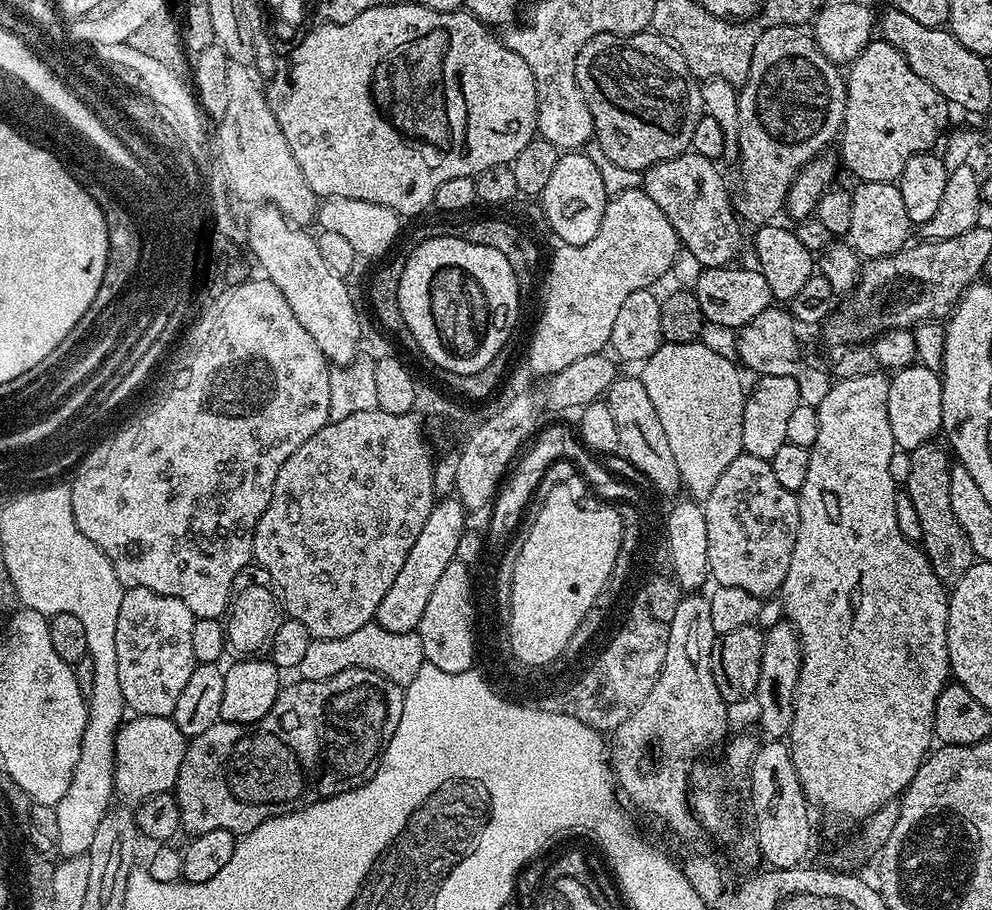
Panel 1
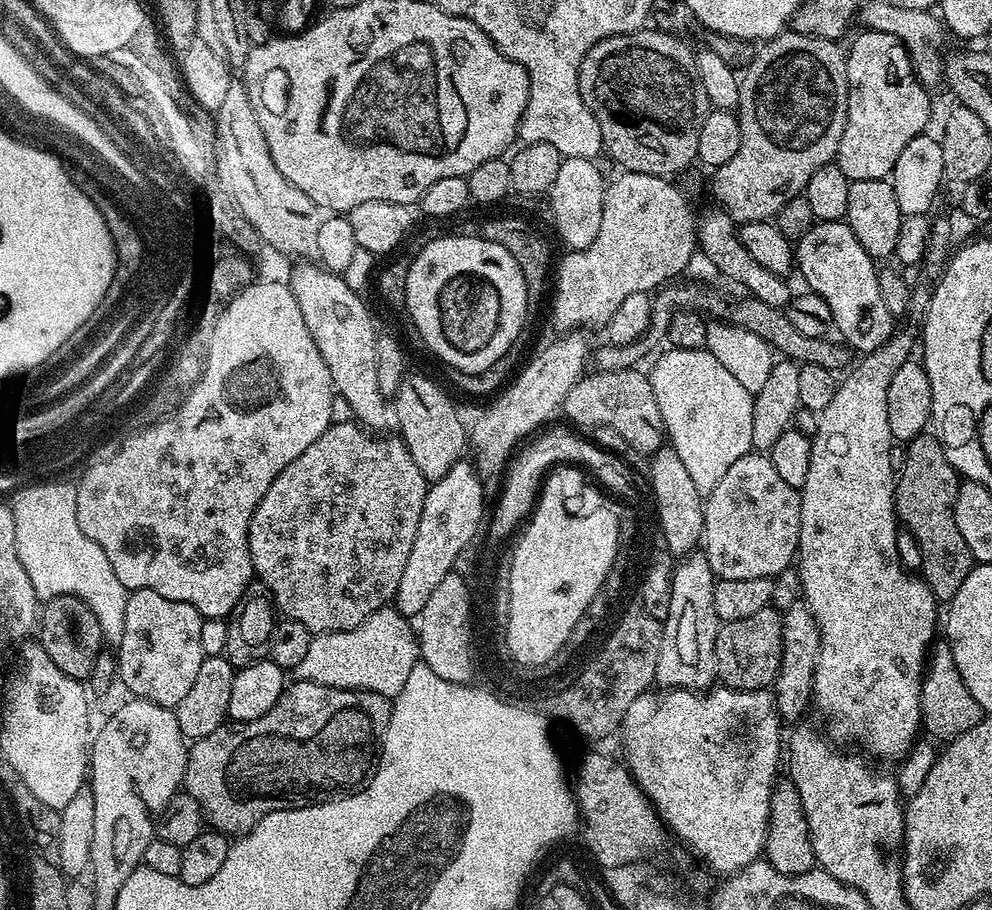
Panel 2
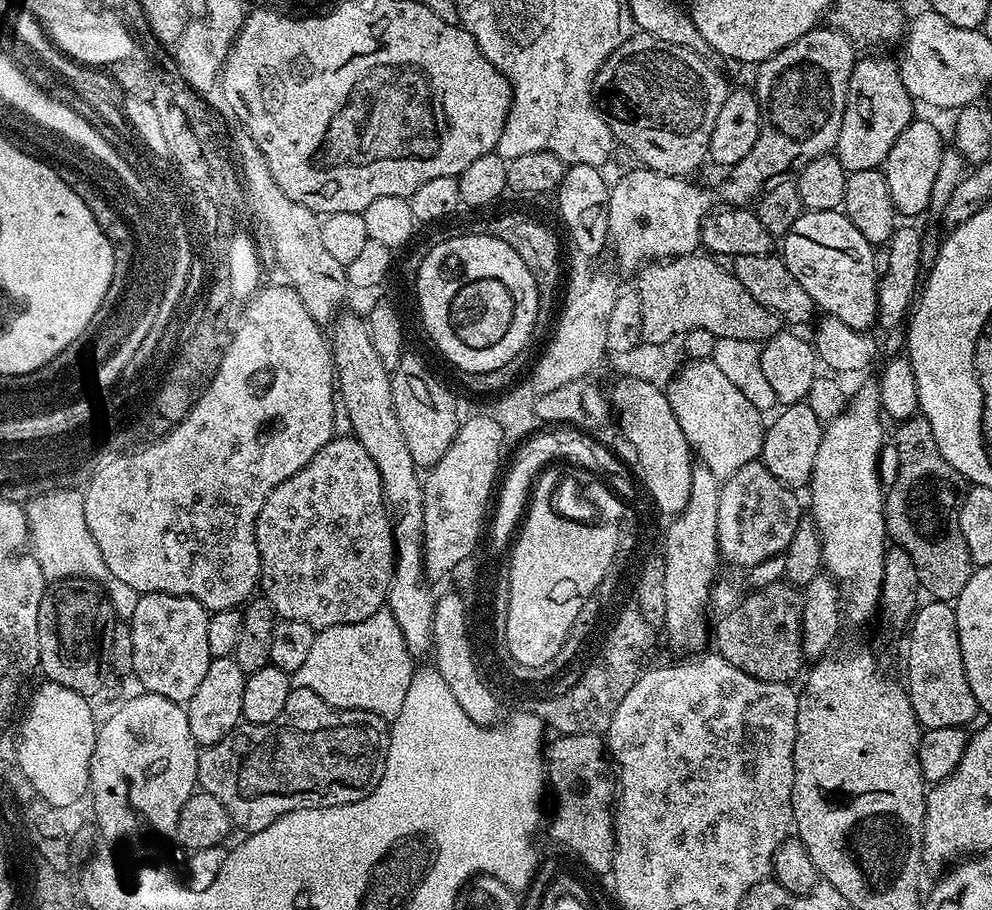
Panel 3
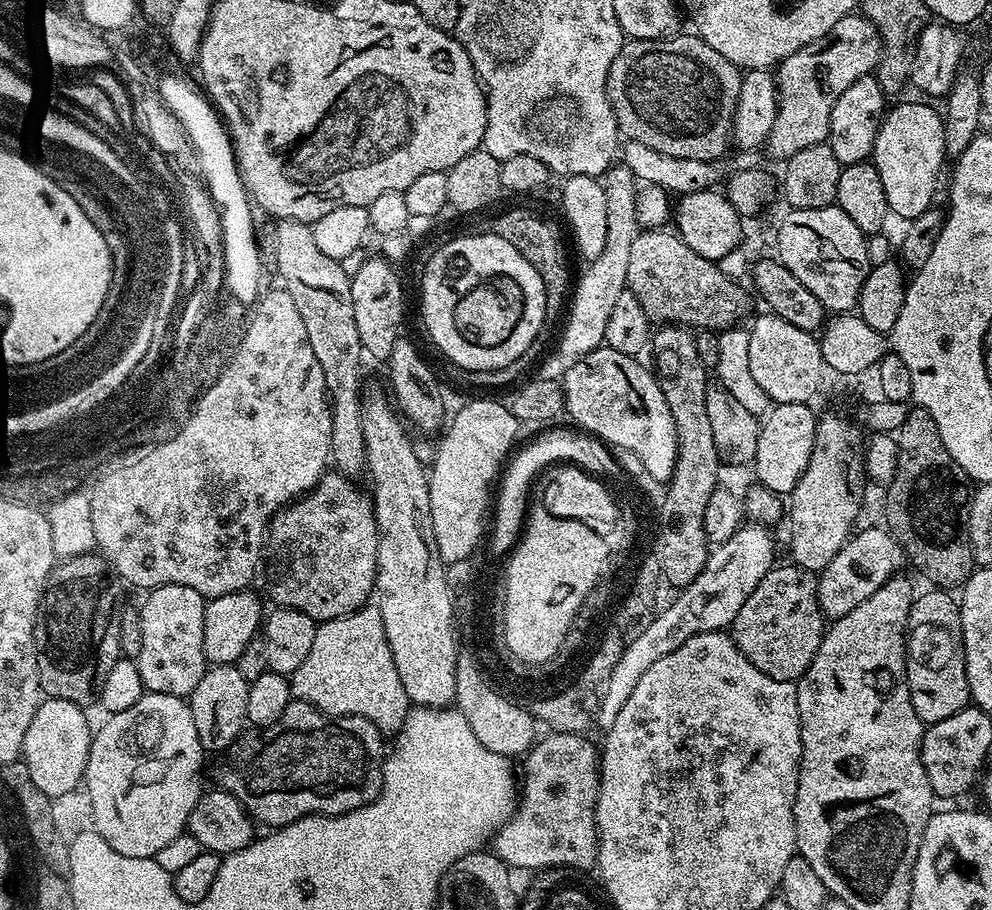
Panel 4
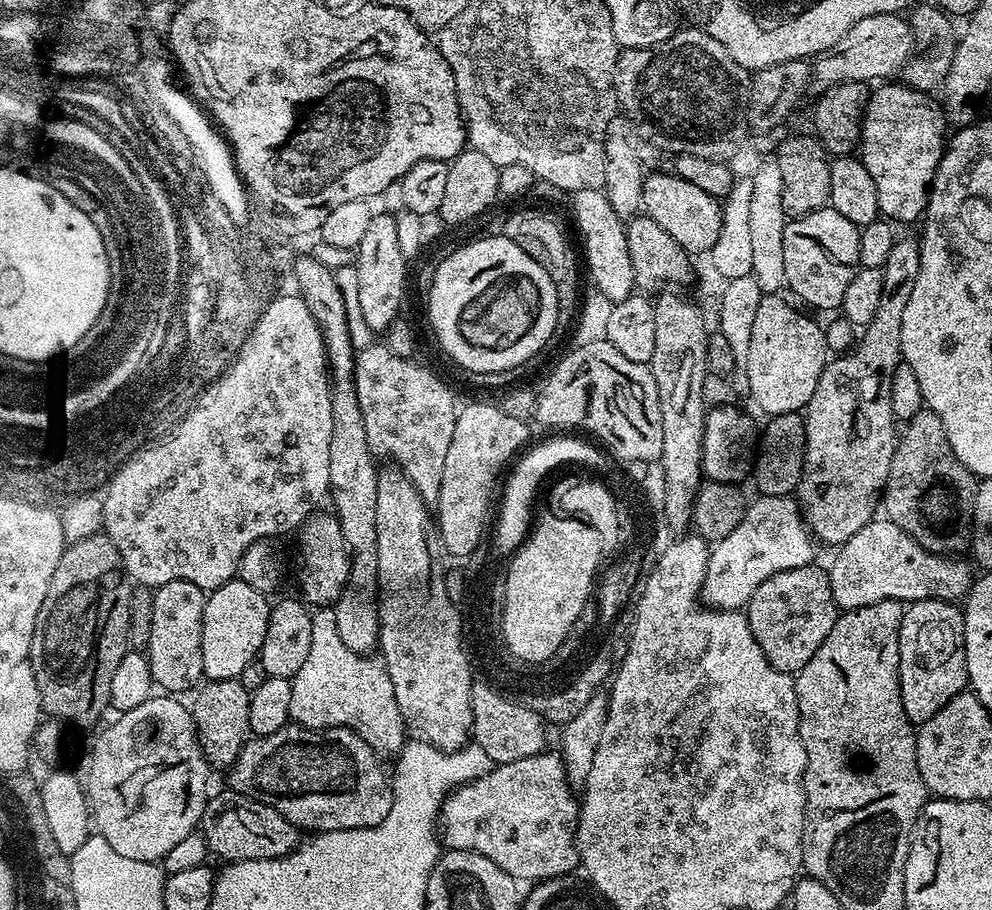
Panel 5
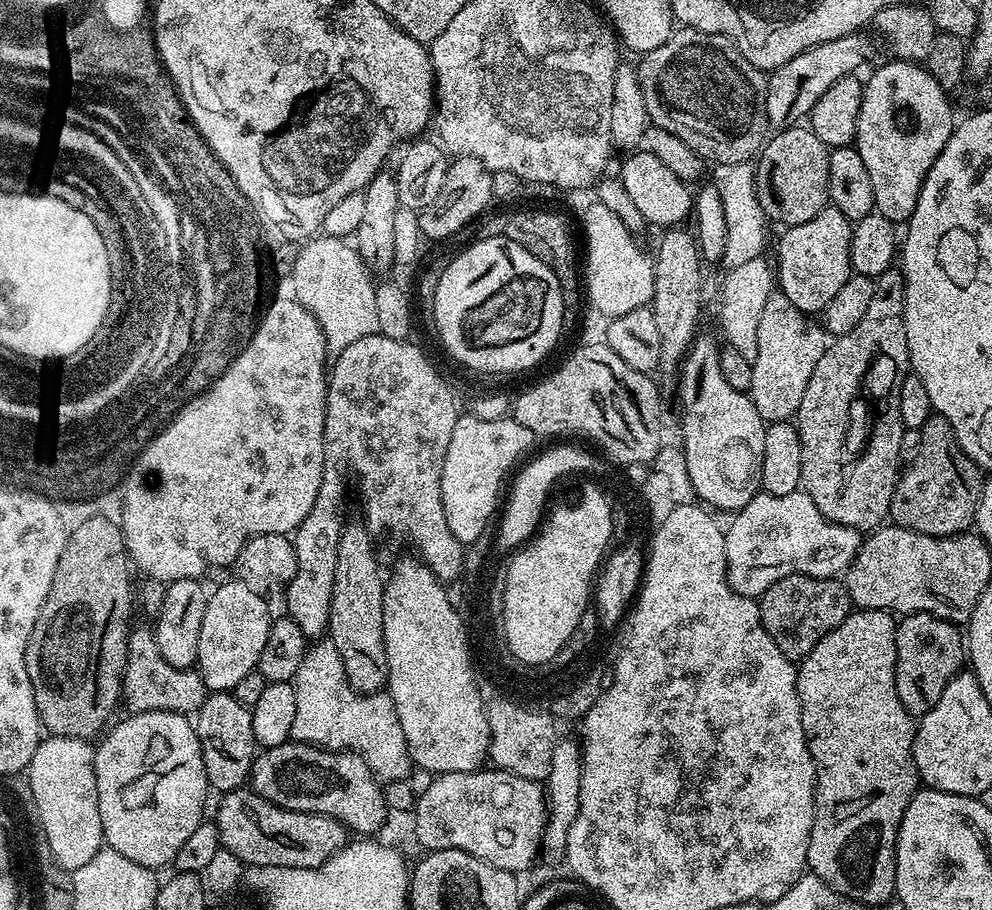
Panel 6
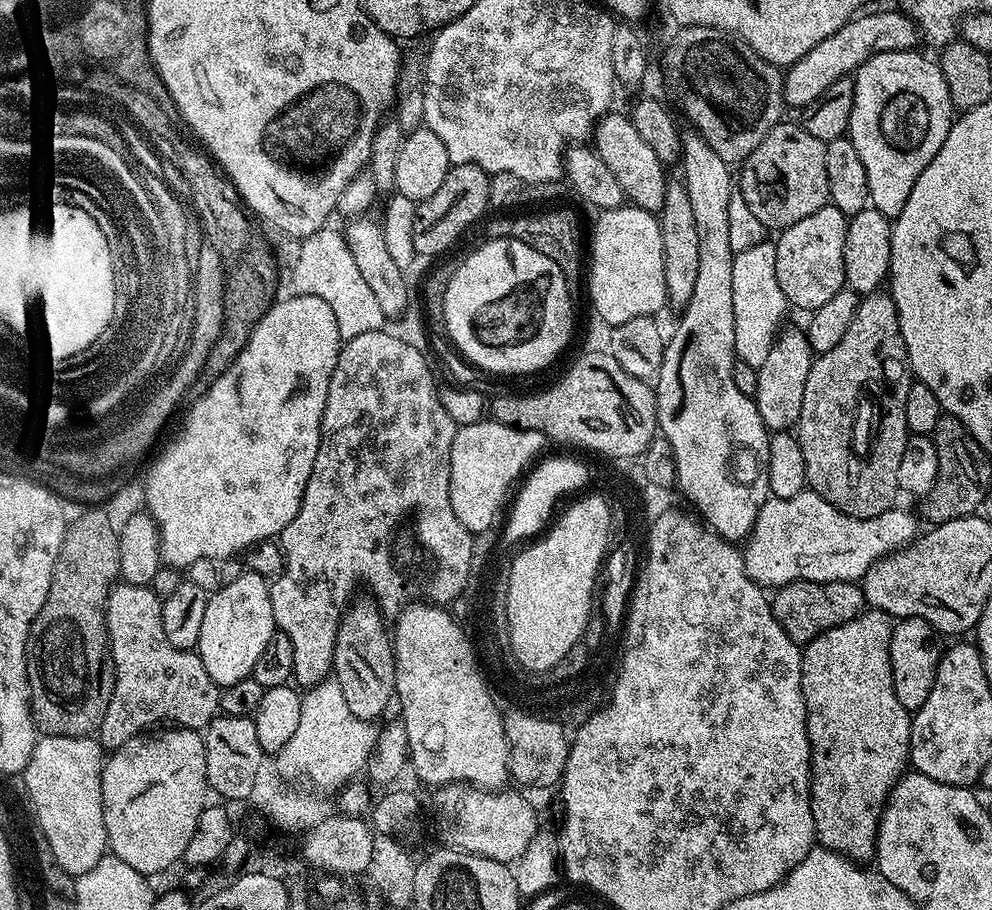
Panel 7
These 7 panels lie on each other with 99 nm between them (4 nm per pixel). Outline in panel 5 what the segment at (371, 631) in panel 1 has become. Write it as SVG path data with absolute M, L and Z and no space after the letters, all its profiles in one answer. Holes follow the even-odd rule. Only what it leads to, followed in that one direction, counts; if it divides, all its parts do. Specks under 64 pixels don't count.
M320 606L312 612L310 631L310 650L298 674L291 678L291 723L304 728L349 728L381 757L395 757L405 746L406 725L383 659L350 650L338 636L336 614L331 607Z

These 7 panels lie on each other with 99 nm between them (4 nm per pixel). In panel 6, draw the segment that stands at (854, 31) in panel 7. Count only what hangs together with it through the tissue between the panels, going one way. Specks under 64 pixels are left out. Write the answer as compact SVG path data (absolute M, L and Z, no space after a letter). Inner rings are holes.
M864 30L851 32L842 38L822 42L810 50L802 50L798 58L790 58L790 62L775 68L768 76L766 90L769 125L776 130L797 127L803 121L800 119L803 116L805 119L811 113L814 102L818 102L818 98L822 98L822 94L826 94L826 90L830 90L830 86L838 82L838 78L859 73L859 68L876 52L871 38L866 33Z

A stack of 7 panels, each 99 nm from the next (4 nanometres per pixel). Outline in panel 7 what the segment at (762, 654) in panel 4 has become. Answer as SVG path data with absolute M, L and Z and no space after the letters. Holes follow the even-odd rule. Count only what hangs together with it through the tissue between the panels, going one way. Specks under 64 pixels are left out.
M795 580L775 589L771 597L772 613L786 634L798 645L809 644L826 630L842 626L865 611L864 590L850 580Z

